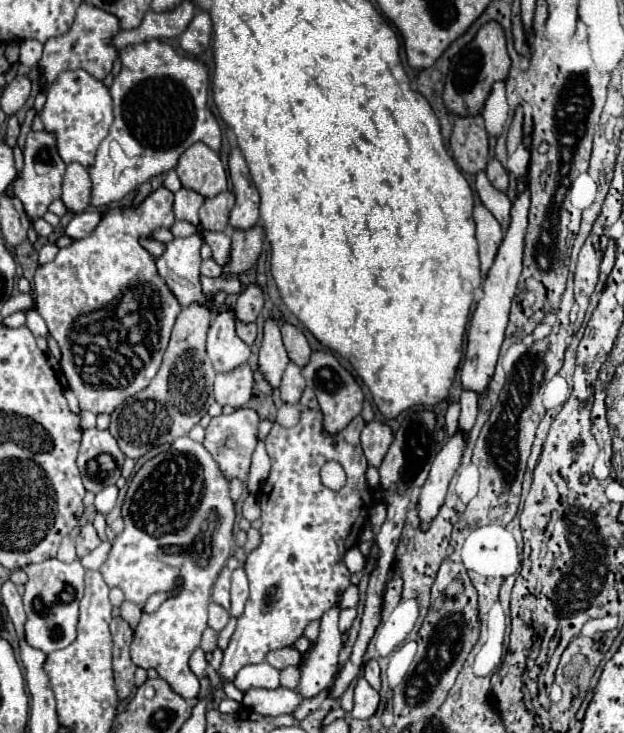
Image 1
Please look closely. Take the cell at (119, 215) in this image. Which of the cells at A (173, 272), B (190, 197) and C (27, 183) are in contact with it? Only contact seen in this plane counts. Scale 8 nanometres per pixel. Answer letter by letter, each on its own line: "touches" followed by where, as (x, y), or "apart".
A: touches (166, 284)
B: touches (172, 207)
C: apart

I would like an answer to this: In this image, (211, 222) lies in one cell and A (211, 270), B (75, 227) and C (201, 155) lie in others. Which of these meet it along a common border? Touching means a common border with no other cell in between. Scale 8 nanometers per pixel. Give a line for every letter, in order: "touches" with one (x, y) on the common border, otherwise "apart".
A: apart
B: apart
C: touches (216, 195)

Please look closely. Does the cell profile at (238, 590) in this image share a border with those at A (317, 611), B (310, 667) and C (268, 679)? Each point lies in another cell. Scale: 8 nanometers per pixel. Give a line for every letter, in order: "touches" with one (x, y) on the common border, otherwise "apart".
A: touches (248, 594)
B: apart
C: apart

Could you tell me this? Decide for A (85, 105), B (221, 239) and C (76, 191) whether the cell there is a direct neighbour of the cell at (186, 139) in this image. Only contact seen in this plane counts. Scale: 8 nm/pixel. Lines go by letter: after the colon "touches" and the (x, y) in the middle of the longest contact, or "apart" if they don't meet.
A: touches (108, 130)
B: apart
C: touches (91, 186)

